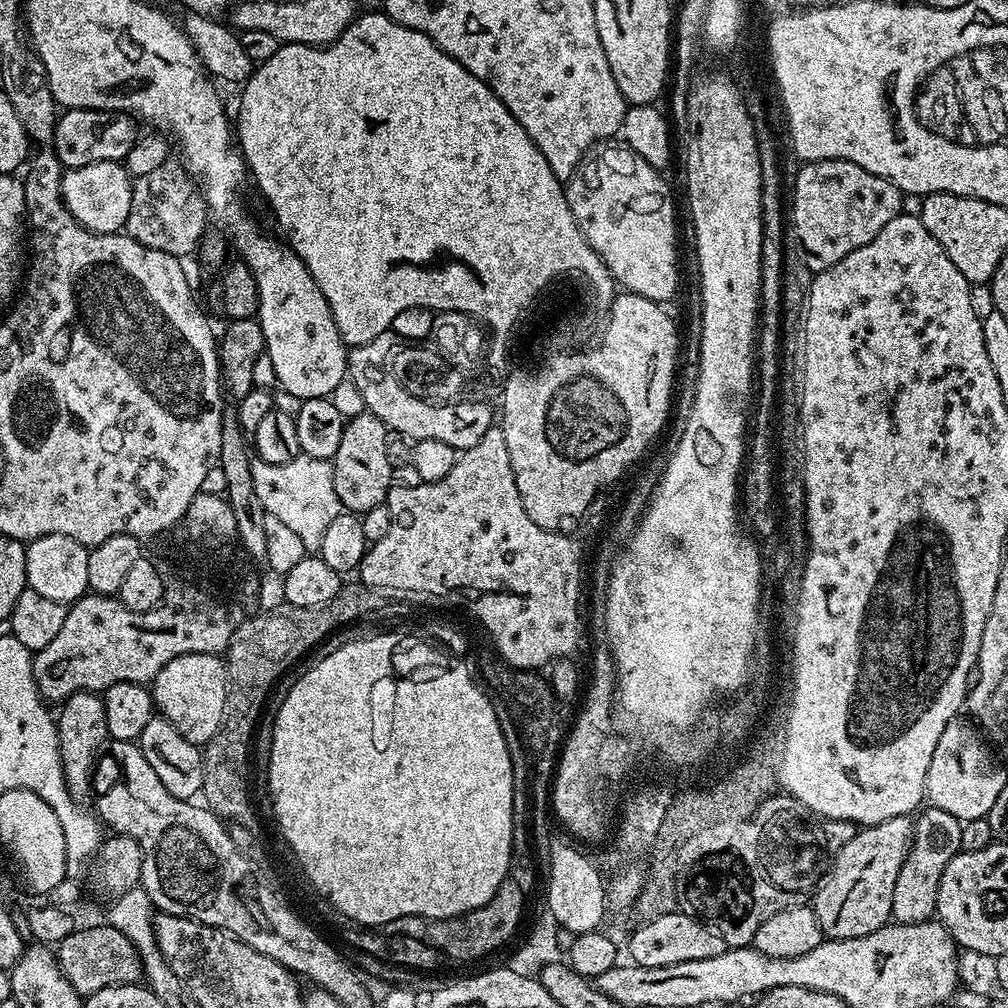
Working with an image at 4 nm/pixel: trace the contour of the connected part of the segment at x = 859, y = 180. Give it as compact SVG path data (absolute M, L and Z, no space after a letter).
M814 160L801 163L799 167L796 185L792 188L790 228L800 239L799 247L820 268L842 262L842 258L858 250L858 246L866 246L886 222L901 215L900 188L886 178L878 178L878 174L870 174L870 170L862 170L862 166L854 162Z

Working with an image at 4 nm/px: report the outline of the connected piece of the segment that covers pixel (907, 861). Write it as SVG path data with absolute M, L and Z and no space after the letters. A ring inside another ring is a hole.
M931 806L925 807L915 817L912 846L908 849L908 857L904 859L904 865L898 874L898 882L894 882L892 920L895 923L917 924L936 916L936 895L942 882L942 870L946 870L950 858L954 858L960 851L961 823L958 818L954 818L954 814L946 814L946 810Z

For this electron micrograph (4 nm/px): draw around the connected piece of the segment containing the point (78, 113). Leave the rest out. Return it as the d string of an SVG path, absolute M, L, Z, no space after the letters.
M69 108L57 115L50 146L56 151L58 162L65 169L90 166L94 162L123 162L138 139L135 123L137 121L131 115L122 112Z

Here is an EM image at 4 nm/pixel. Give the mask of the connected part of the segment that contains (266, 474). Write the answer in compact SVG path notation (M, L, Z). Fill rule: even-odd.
M303 454L290 462L252 465L254 486L267 515L280 519L298 538L309 553L319 553L322 537L341 512L338 490L334 490L334 470L331 460L310 458Z

